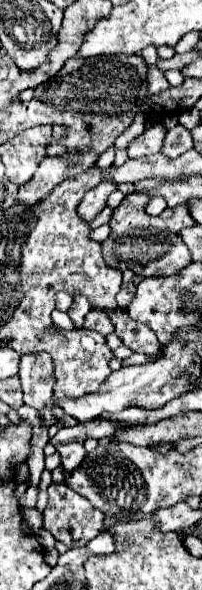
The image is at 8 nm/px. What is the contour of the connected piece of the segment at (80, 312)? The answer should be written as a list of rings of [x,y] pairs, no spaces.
[[[75,296],[75,298],[73,298],[73,304],[71,304],[71,308],[67,310],[67,314],[69,314],[69,318],[73,320],[73,324],[75,324],[77,328],[83,326],[83,320],[85,320],[89,308],[91,308],[91,304],[89,304],[89,300],[87,300],[85,296]]]

